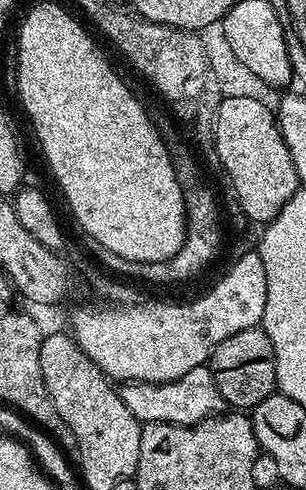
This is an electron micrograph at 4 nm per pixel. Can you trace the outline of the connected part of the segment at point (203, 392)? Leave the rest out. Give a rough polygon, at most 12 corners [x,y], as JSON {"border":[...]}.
{"border":[[206,365],[166,384],[125,382],[142,425],[191,426],[226,411]]}

